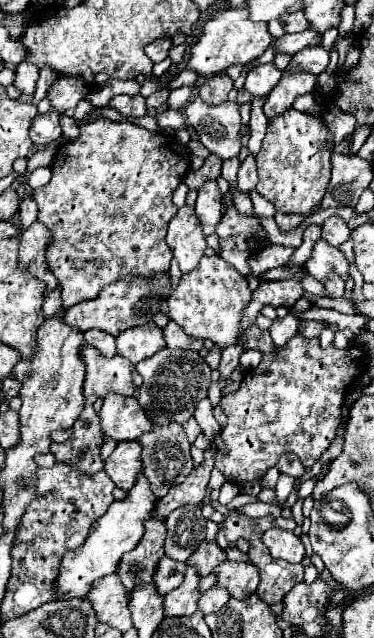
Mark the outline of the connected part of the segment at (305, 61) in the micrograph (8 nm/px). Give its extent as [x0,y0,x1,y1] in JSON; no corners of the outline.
[288,46,330,76]

